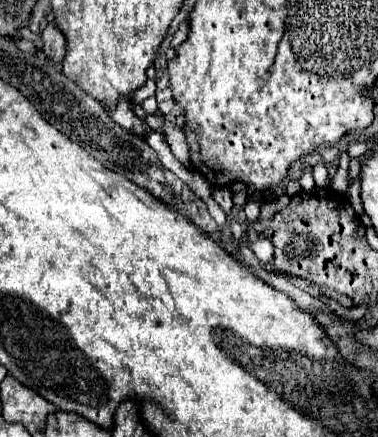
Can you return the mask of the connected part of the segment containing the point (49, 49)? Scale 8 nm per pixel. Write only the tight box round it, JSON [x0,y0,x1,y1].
[41,24,65,62]

